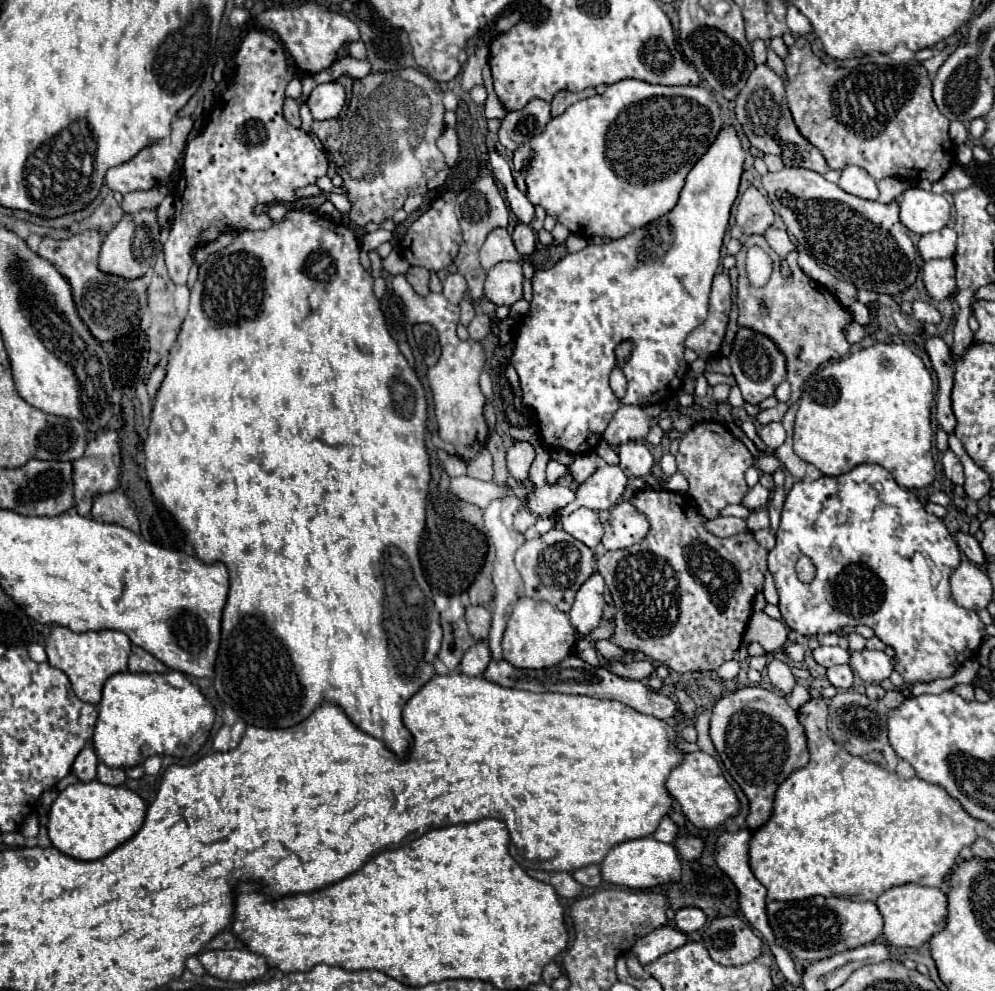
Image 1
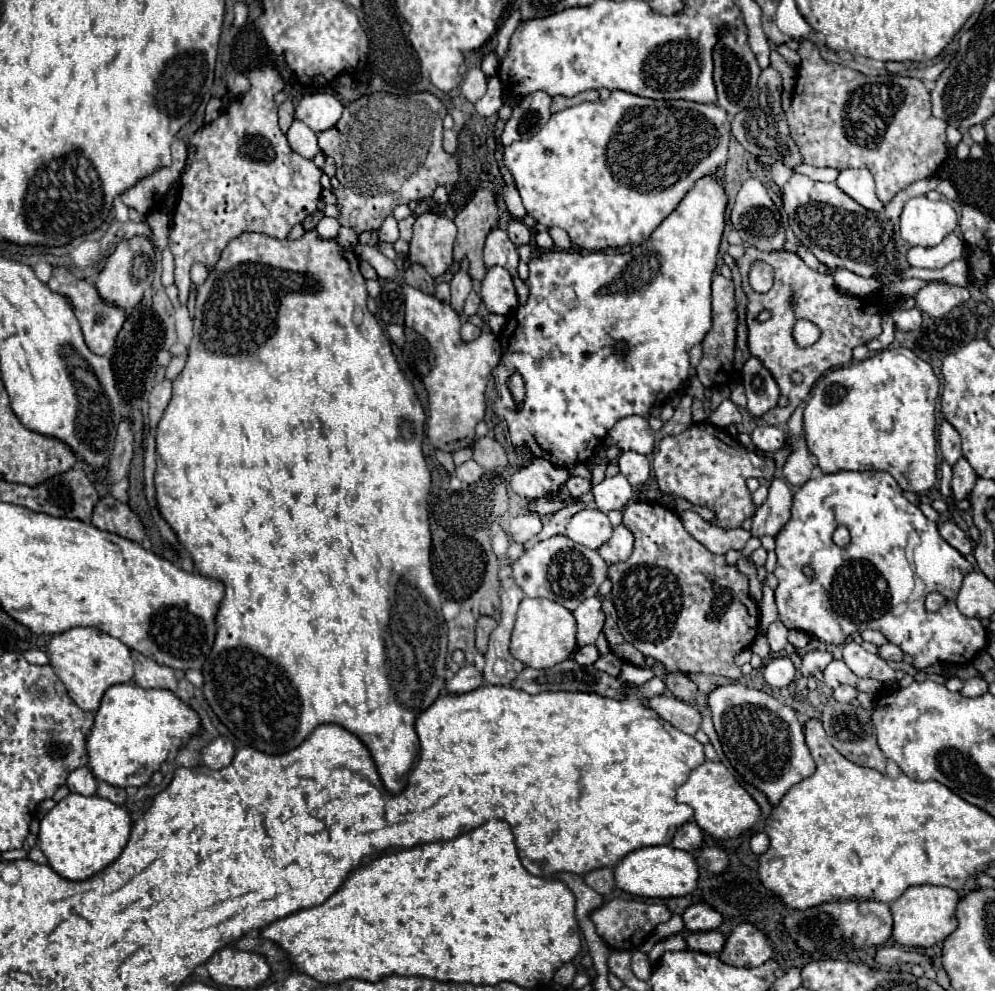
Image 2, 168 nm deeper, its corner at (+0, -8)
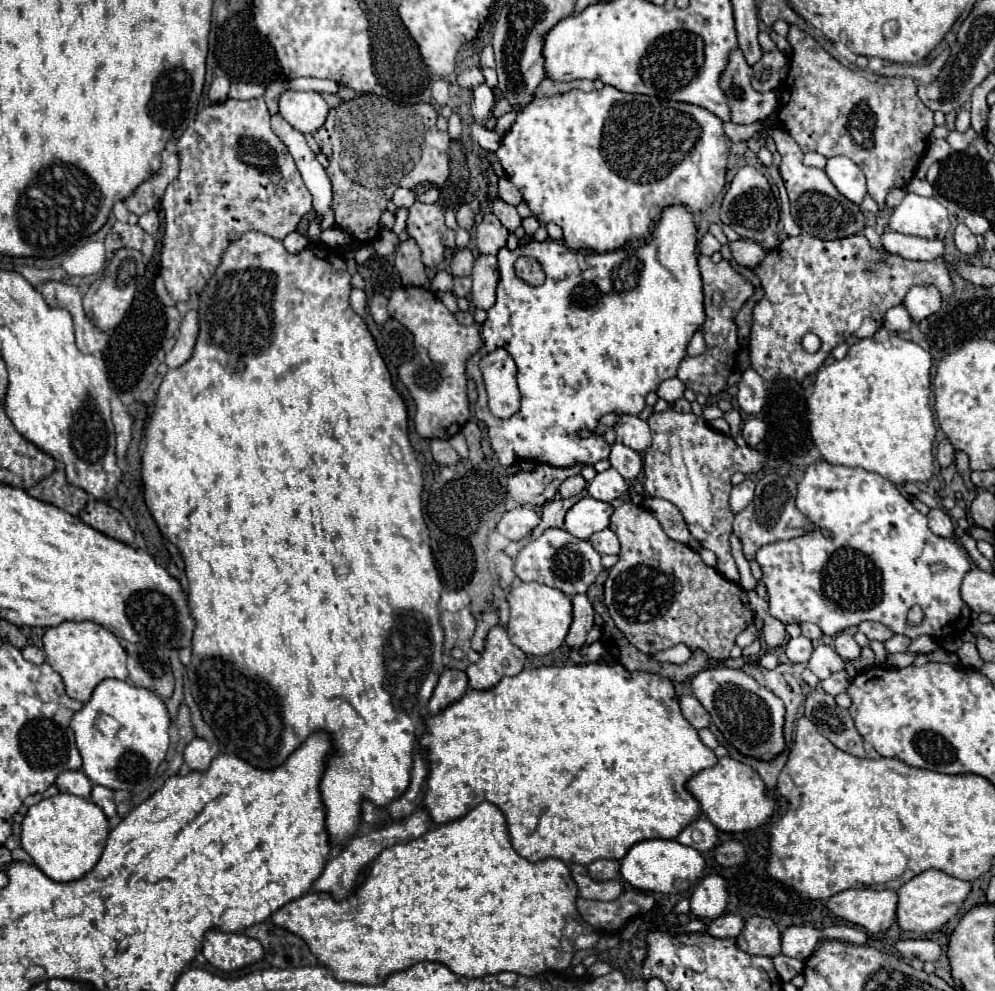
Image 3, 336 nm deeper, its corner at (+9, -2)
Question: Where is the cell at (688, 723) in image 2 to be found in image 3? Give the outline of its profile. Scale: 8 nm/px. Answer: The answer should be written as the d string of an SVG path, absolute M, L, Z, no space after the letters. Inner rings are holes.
M685 695L685 697L681 697L679 703L681 703L681 711L683 711L685 719L687 719L695 729L709 727L711 717L709 717L707 709L705 709L693 695Z

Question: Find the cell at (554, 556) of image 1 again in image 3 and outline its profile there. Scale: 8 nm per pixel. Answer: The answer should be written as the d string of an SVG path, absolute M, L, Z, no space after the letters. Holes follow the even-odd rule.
M547 529L541 537L529 541L527 547L515 559L515 573L521 581L537 581L549 587L561 589L565 595L585 593L589 585L601 573L601 555L591 547L587 539L577 539L565 529Z

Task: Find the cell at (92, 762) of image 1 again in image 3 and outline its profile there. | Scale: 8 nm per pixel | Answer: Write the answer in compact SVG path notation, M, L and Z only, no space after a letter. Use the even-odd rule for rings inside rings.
M63 771L57 777L57 789L61 793L69 793L69 795L77 795L83 799L89 799L91 795L91 781L85 777L83 771Z

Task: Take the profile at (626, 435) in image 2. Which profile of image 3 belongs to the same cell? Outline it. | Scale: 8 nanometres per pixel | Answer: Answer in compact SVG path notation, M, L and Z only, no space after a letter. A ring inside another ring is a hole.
M623 415L615 425L615 431L617 431L617 441L631 447L633 451L643 453L651 445L651 431L647 421L641 421L635 415Z

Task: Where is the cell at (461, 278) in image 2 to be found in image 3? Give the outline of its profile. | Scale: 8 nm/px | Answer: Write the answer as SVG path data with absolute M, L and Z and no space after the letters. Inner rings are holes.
M469 247L465 249L457 249L457 253L453 255L453 261L451 261L451 275L455 277L467 277L471 275L471 267L473 267L473 253Z

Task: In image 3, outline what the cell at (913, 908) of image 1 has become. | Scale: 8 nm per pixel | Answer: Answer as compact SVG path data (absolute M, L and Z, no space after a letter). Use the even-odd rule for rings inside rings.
M939 869L923 871L899 889L897 923L903 931L917 931L917 933L937 931L939 927L943 927L949 919L953 919L957 915L957 911L963 907L969 893L971 893L969 881L951 877Z

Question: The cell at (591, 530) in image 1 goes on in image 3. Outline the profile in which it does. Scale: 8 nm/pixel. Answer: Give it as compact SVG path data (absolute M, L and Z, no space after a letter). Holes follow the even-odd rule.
M583 497L569 509L565 517L565 529L579 539L589 539L593 533L609 527L613 511L615 509L611 507L611 503L597 501L593 497Z

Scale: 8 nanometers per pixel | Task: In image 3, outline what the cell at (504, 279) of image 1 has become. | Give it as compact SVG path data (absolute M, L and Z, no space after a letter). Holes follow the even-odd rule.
M479 255L473 265L473 289L471 301L479 309L489 309L495 303L495 287L499 281L497 257L495 255Z

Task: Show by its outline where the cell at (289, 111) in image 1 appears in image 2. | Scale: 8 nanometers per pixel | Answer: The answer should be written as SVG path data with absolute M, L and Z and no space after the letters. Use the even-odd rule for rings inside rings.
M286 101L278 107L278 117L280 117L280 129L286 133L294 121L294 103Z

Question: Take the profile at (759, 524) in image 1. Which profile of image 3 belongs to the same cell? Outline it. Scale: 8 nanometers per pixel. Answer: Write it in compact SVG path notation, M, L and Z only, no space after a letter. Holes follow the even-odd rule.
M767 473L765 477L759 479L755 487L755 499L741 513L737 513L733 521L733 531L743 545L745 559L751 561L761 545L769 545L769 543L777 543L777 541L793 539L793 537L803 537L819 529L795 507L795 495L797 495L797 483L787 475Z

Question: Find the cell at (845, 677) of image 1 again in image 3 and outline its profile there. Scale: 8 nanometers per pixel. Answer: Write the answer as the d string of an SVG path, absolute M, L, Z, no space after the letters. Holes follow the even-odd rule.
M817 645L807 667L819 677L819 679L827 679L831 673L845 669L845 661L837 655L837 651L829 645Z

